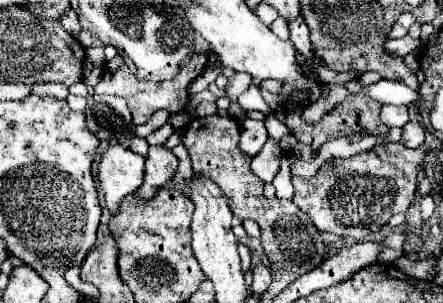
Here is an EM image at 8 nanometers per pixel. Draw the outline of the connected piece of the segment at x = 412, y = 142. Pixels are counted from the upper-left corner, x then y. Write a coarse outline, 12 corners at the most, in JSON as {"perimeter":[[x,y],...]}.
{"perimeter":[[419,120],[403,126],[401,144],[419,148],[425,142],[425,128]]}

